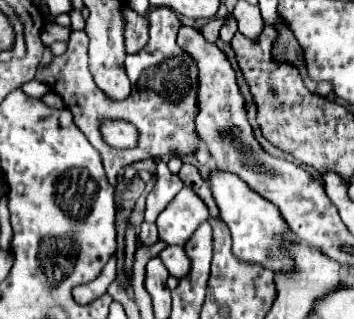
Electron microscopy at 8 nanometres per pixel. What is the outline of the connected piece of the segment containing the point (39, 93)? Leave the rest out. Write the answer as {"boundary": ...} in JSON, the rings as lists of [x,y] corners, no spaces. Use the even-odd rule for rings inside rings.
{"boundary":[[[32,80],[27,82],[21,86],[23,92],[25,92],[28,96],[34,98],[41,98],[44,94],[46,94],[50,88],[45,84],[38,82],[37,80]]]}

